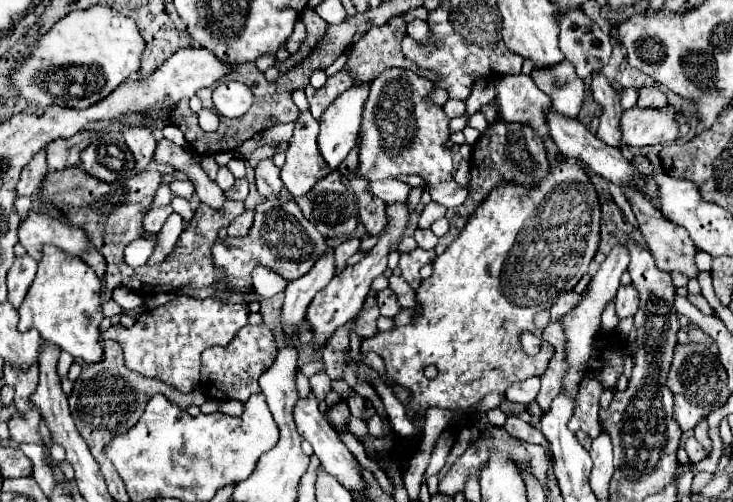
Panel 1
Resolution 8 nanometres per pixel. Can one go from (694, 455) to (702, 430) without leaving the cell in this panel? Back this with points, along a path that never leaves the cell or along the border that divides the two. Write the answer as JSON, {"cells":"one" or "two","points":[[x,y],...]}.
{"cells":"two","points":[[694,437],[706,451],[706,458]]}

